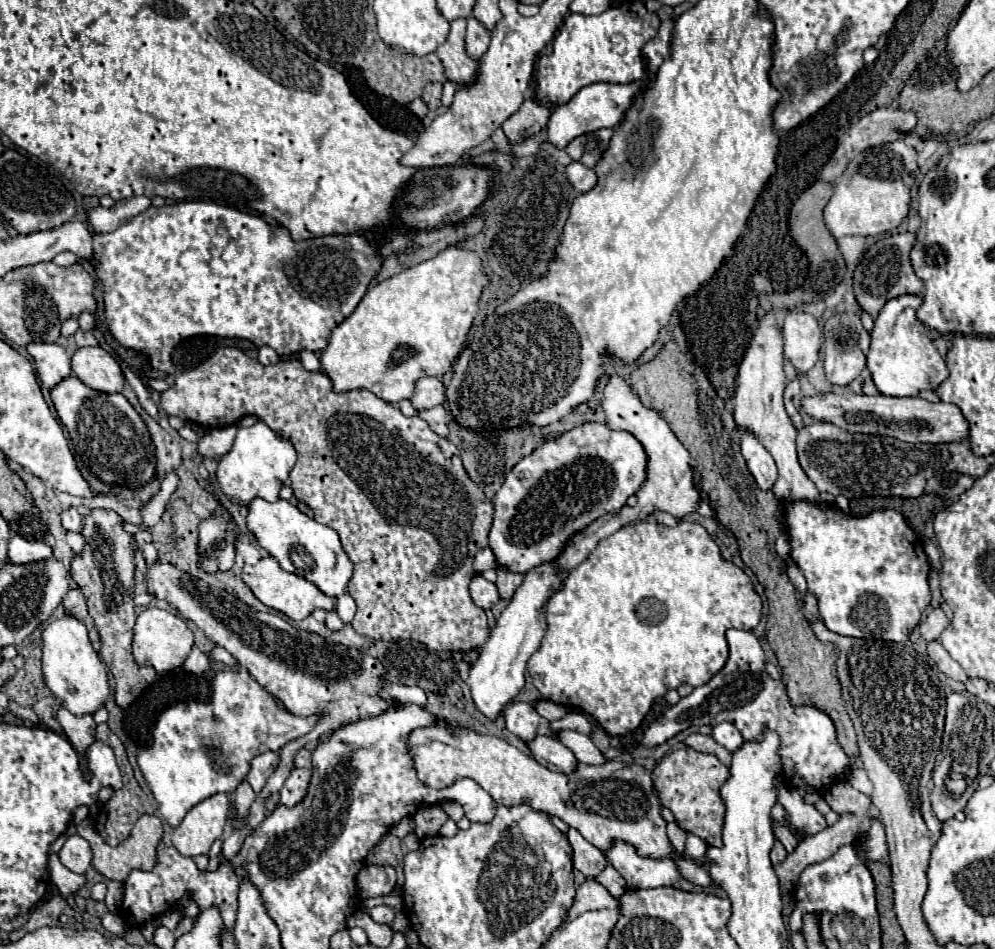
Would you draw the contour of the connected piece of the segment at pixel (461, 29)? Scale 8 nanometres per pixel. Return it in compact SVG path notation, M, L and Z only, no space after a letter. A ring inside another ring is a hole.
M465 18L453 20L447 40L435 50L445 68L445 78L457 86L473 84L479 70L479 60L473 60L465 50L465 24Z

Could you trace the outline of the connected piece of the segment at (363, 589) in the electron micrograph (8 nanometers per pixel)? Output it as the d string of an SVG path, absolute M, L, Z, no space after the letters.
M231 346L219 348L213 356L209 356L197 368L185 370L181 376L177 376L175 384L169 390L161 392L159 406L165 410L167 416L179 416L187 422L195 422L195 424L201 424L205 428L223 428L229 424L237 424L239 418L243 418L245 414L253 414L253 416L261 418L269 428L281 430L293 442L293 446L297 450L297 464L293 466L291 474L289 474L293 494L297 496L297 500L309 504L309 508L315 514L313 518L317 522L337 530L339 540L343 544L343 550L349 556L349 560L353 562L353 576L347 584L347 592L353 596L353 600L357 604L357 614L351 620L351 626L355 628L355 632L369 636L373 640L411 638L411 640L427 644L427 648L437 650L437 652L439 650L465 650L467 652L467 650L483 648L483 644L489 638L487 616L485 616L485 610L475 606L475 602L471 600L469 582L475 574L475 570L473 570L475 554L489 544L487 536L489 536L491 522L493 522L493 504L491 504L491 500L487 500L483 496L483 492L479 492L479 486L467 476L467 472L461 464L461 452L457 450L457 446L451 444L447 438L437 436L425 420L419 420L419 416L413 416L413 418L403 416L397 406L377 398L373 392L369 392L365 388L357 388L357 390L349 390L349 392L335 392L333 382L329 380L327 374L309 372L301 366L299 360L281 360L273 366L263 366L257 360L245 356L239 348L231 348Z

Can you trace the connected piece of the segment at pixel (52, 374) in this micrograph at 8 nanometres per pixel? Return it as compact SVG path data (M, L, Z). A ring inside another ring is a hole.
M31 342L27 346L27 352L35 358L35 368L37 368L41 384L45 388L51 390L61 380L71 376L71 358L67 356L67 352L61 344Z

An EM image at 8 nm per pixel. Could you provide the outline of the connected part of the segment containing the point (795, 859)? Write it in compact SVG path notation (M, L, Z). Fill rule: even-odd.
M837 782L837 784L833 784L833 786L825 792L823 798L825 798L827 804L831 806L831 810L839 812L841 818L839 818L833 826L827 826L825 830L821 830L821 832L817 832L817 834L807 836L805 840L801 840L801 842L797 844L797 848L795 848L783 862L779 862L779 864L775 866L775 872L777 872L777 878L779 878L779 886L781 886L781 894L789 894L789 892L793 892L793 890L797 888L797 884L799 884L799 874L801 874L807 866L831 858L837 848L841 848L841 846L845 846L845 844L851 844L851 842L855 842L857 838L861 838L861 836L867 832L869 824L871 824L871 818L873 818L873 816L869 814L871 798L865 796L865 794L861 794L859 790L855 790L849 782Z

